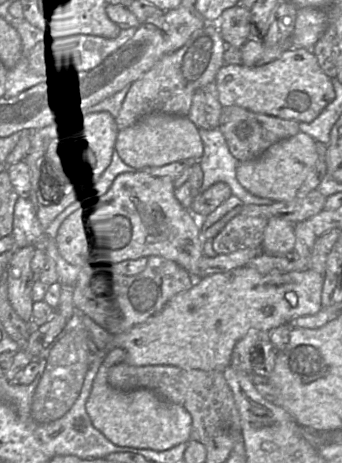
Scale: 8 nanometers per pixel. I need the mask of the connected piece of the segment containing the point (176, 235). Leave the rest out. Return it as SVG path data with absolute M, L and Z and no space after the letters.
M144 170L119 174L102 196L71 212L59 226L54 239L60 255L76 266L157 255L176 262L195 277L198 261L204 255L199 219L177 200L173 181L167 177L152 176Z

